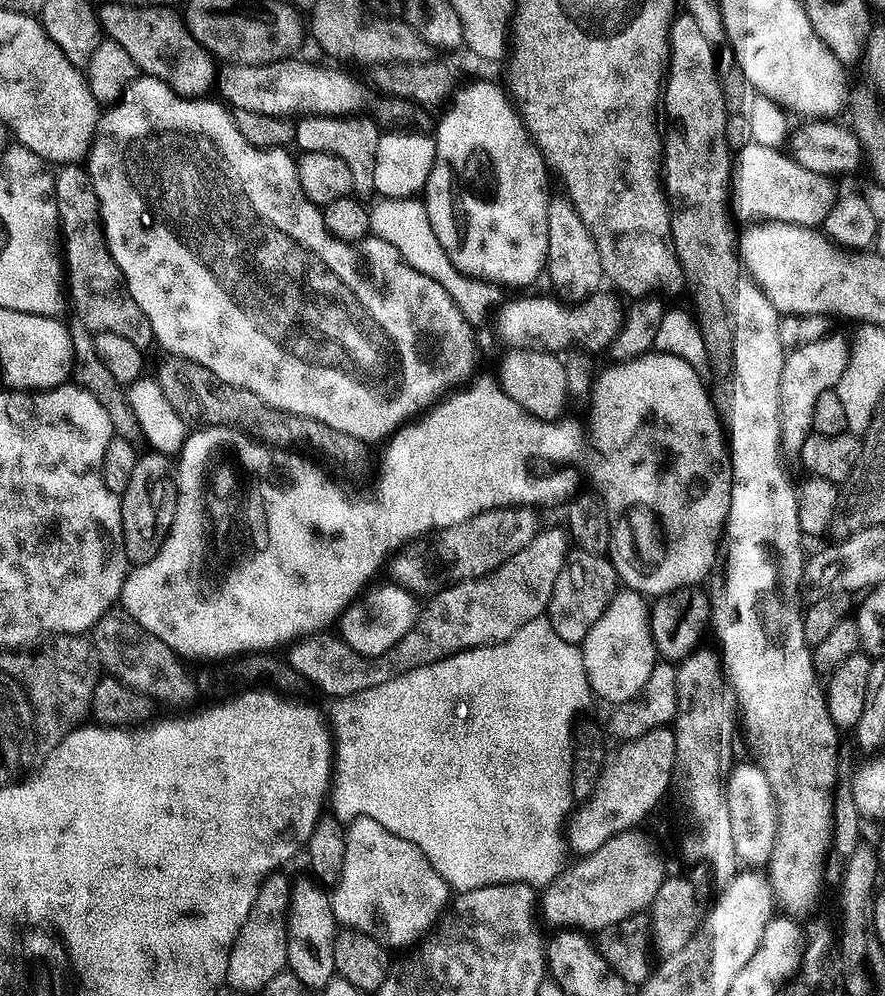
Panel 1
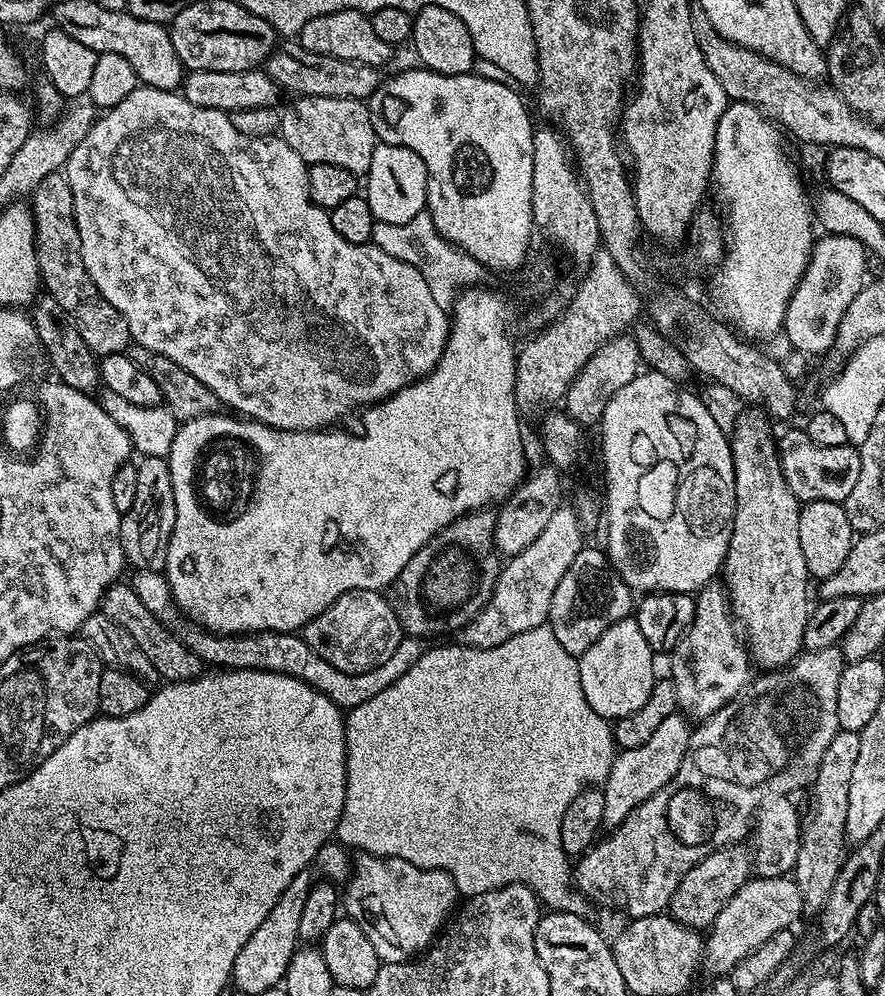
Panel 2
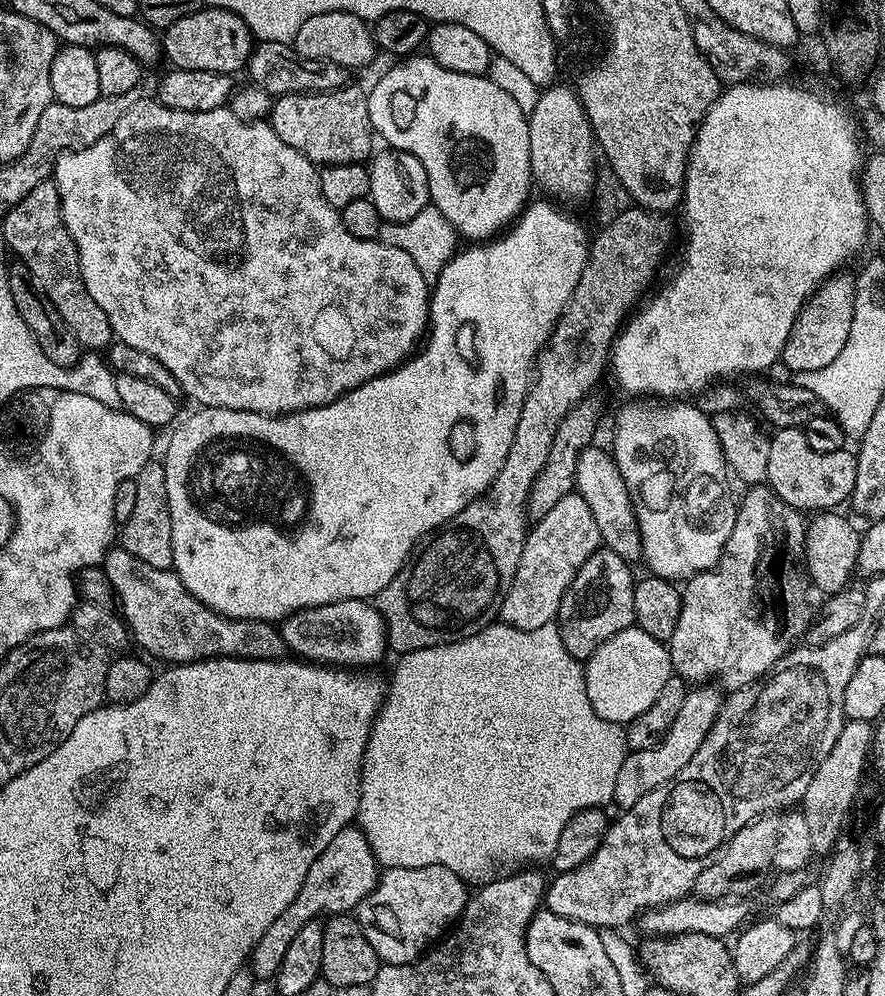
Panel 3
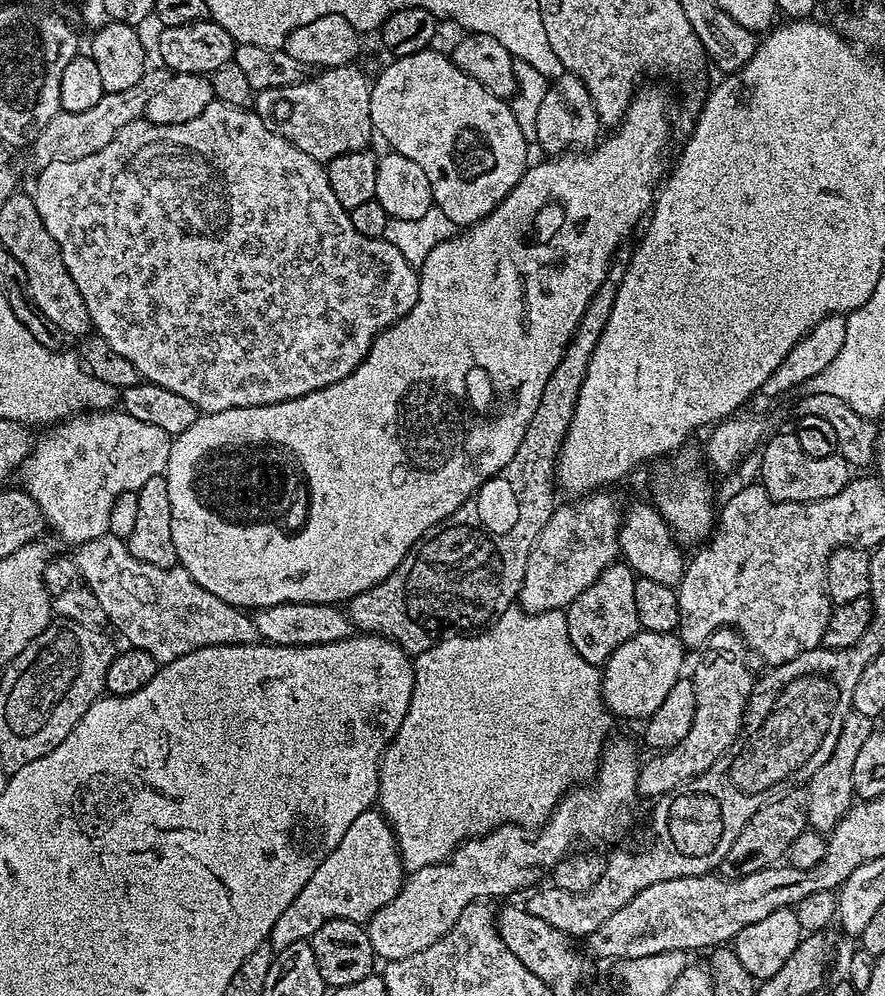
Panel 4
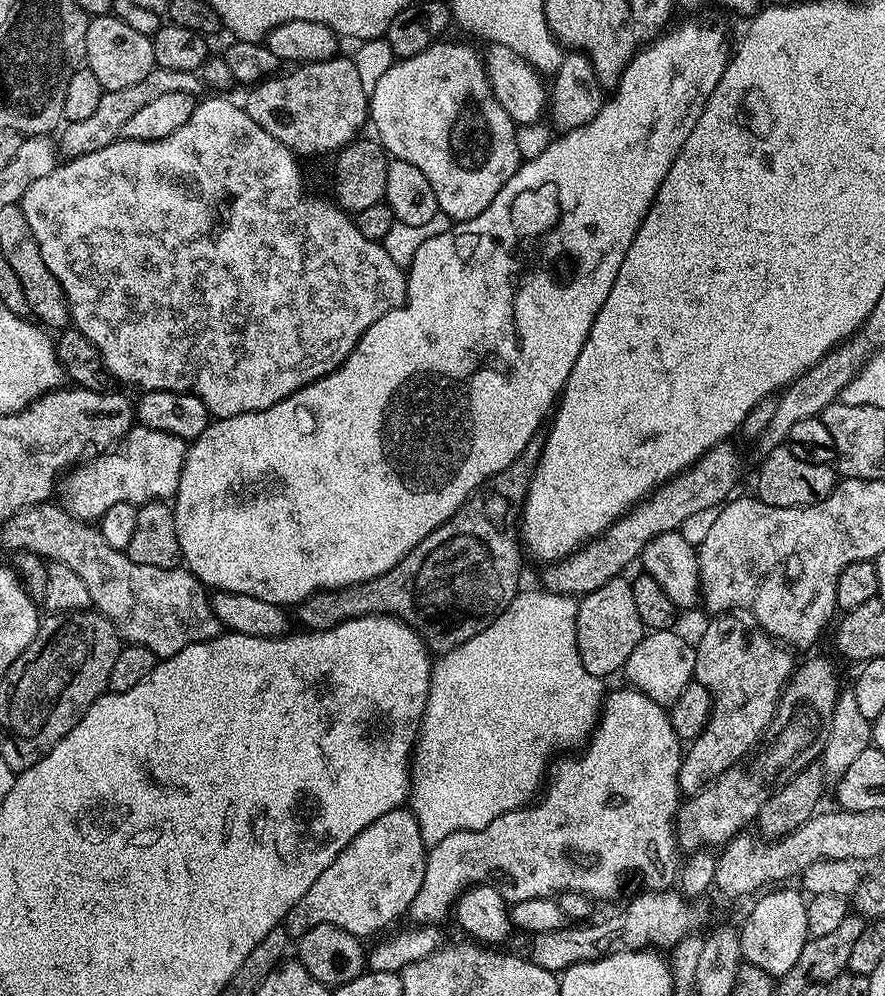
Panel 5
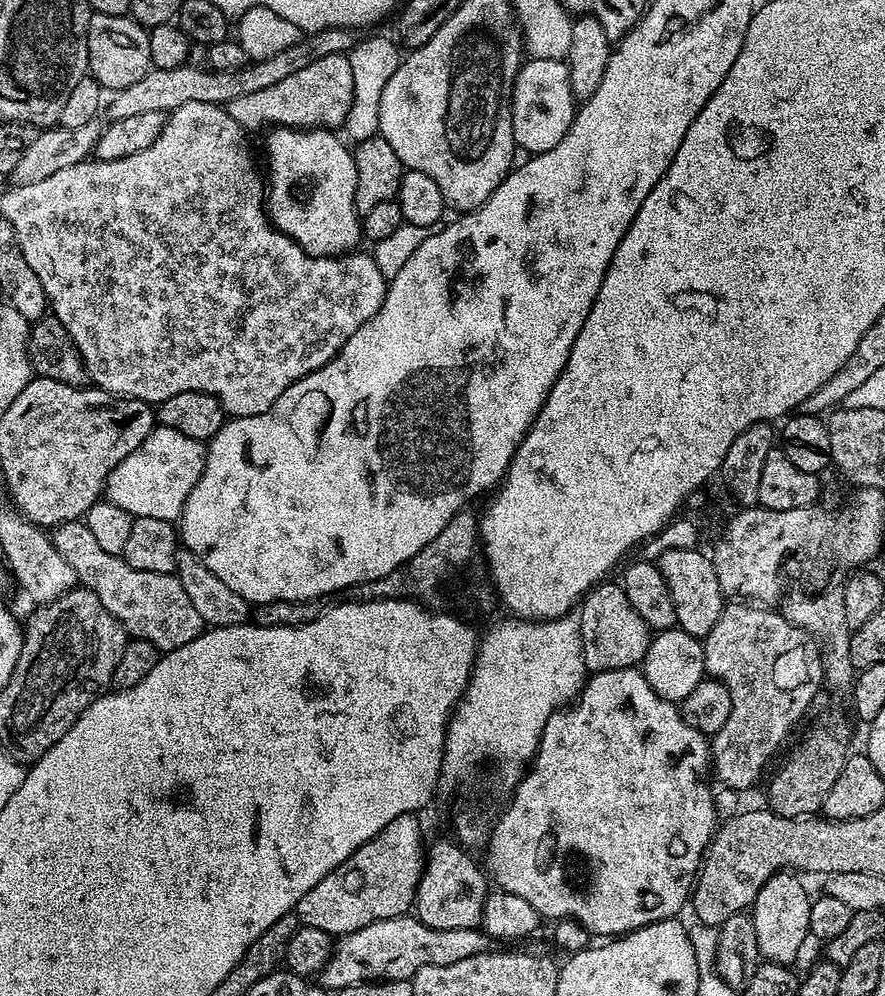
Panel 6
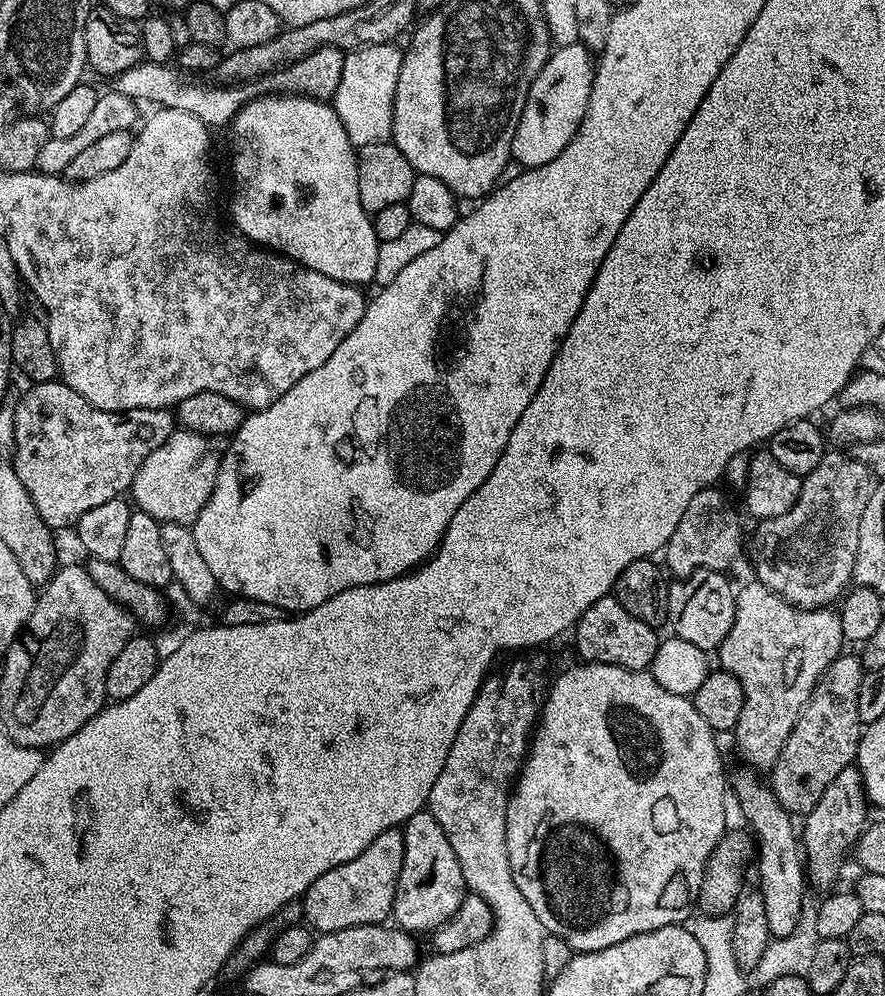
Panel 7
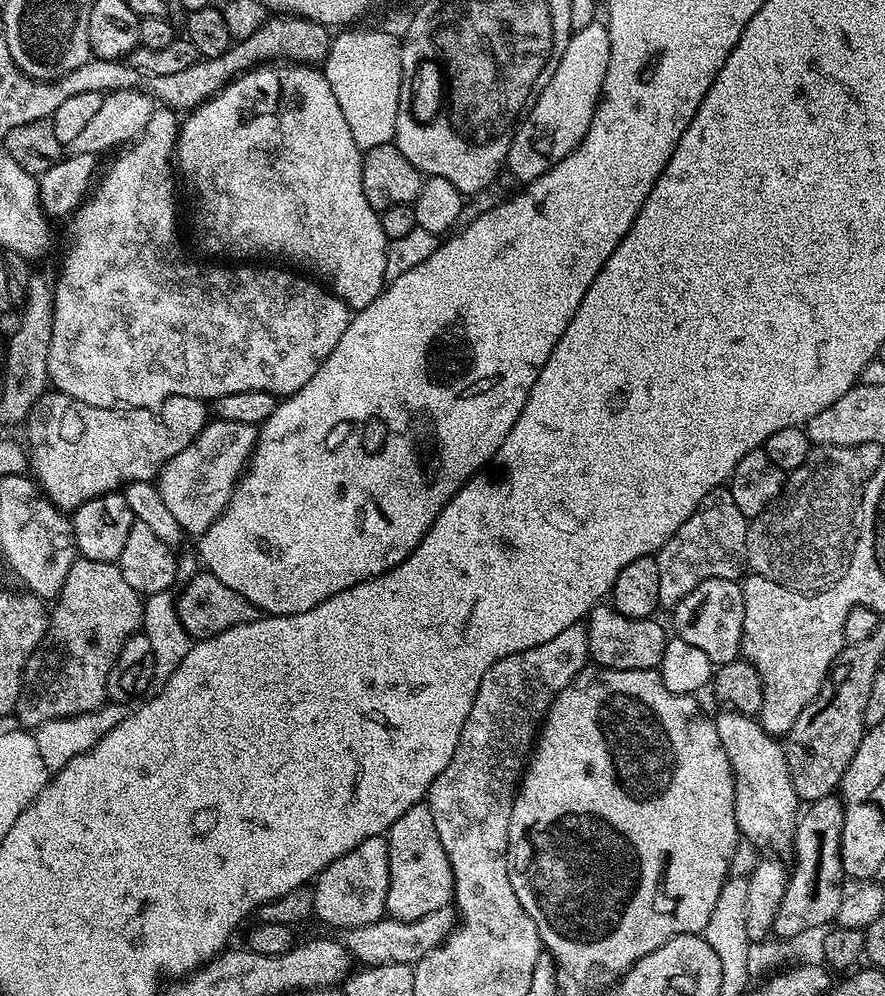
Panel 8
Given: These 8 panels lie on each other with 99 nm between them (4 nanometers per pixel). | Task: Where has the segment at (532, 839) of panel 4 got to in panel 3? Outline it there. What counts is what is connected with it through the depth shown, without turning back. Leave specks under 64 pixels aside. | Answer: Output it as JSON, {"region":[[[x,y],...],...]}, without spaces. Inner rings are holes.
{"region":[[[446,866],[384,868],[374,890],[354,909],[354,915],[381,962],[410,964],[459,921],[469,895],[469,885],[458,874],[446,870]]]}

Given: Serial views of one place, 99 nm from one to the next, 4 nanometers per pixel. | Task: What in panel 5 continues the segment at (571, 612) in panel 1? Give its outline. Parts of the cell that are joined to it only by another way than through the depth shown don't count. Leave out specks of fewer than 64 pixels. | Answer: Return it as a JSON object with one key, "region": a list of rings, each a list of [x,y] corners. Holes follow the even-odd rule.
{"region":[[[623,575],[615,576],[613,580],[606,582],[606,586],[598,586],[598,590],[579,597],[576,619],[578,654],[582,658],[582,666],[586,666],[590,674],[601,678],[609,678],[615,672],[617,675],[630,654],[634,654],[634,646],[638,646],[645,635],[644,623],[642,618],[638,618],[638,610],[634,607],[631,579]]]}

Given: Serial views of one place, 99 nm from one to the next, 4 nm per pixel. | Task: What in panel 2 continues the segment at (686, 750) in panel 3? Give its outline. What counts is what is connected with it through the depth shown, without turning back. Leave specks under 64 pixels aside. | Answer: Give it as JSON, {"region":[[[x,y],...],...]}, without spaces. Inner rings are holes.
{"region":[[[677,714],[663,720],[658,725],[658,730],[650,734],[650,739],[642,742],[642,746],[617,751],[616,761],[612,764],[606,787],[603,789],[604,823],[609,829],[617,828],[639,804],[662,790],[662,786],[666,786],[666,782],[670,782],[674,774],[678,774],[678,766],[682,766],[691,736],[689,721],[683,715]]]}

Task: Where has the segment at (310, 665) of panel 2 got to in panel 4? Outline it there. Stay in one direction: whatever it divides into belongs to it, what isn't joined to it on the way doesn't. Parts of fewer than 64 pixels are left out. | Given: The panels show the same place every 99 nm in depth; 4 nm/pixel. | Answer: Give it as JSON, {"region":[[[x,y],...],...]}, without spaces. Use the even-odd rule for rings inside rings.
{"region":[[[105,534],[79,545],[74,559],[83,587],[91,590],[106,610],[107,623],[113,624],[131,647],[146,650],[157,665],[169,664],[182,654],[206,646],[254,644],[260,640],[258,626],[247,611],[214,598],[210,590],[202,590],[185,568],[159,568],[150,566],[150,562],[138,562],[127,543],[117,536]]]}

